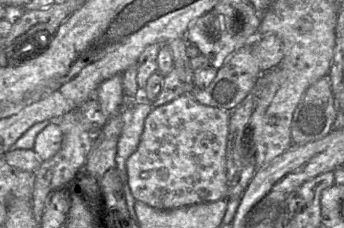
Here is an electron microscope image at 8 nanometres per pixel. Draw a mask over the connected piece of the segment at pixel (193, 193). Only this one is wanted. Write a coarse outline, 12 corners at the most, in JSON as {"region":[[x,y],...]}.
{"region":[[153,108],[126,161],[160,210],[227,199],[230,112]]}

